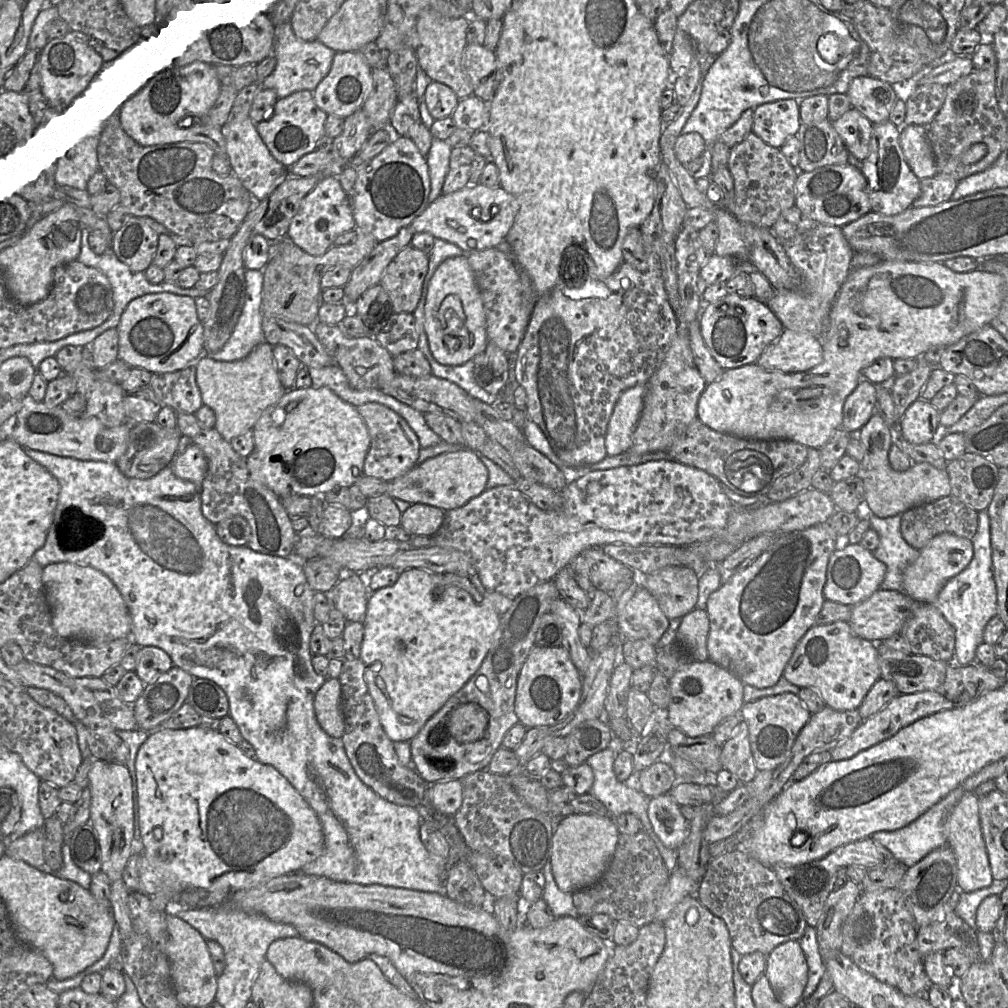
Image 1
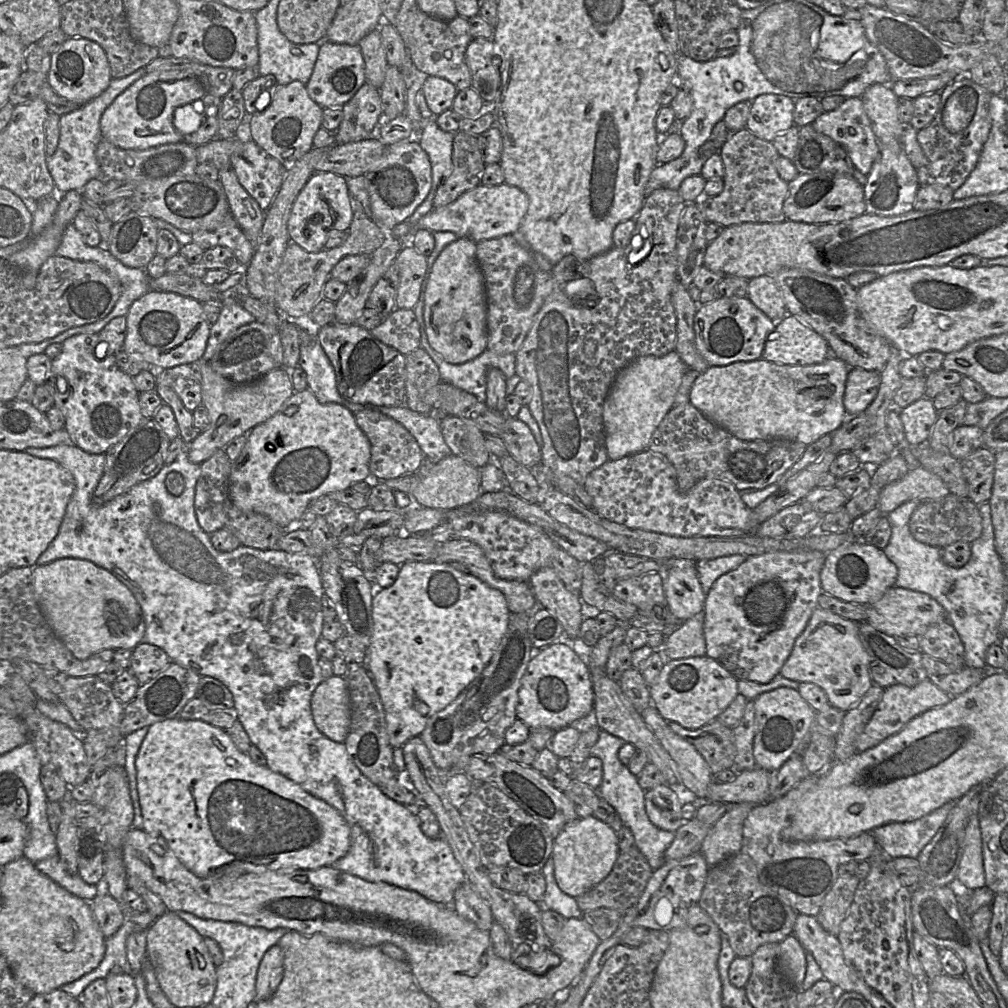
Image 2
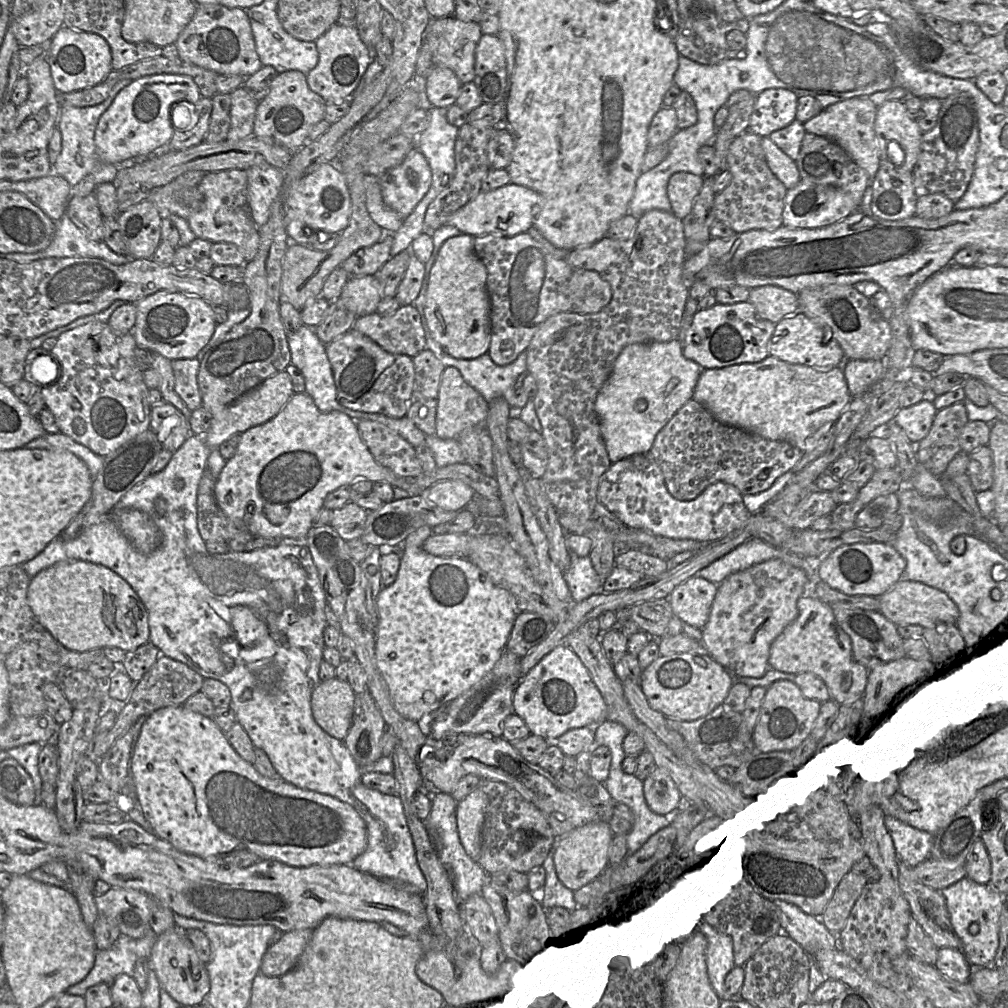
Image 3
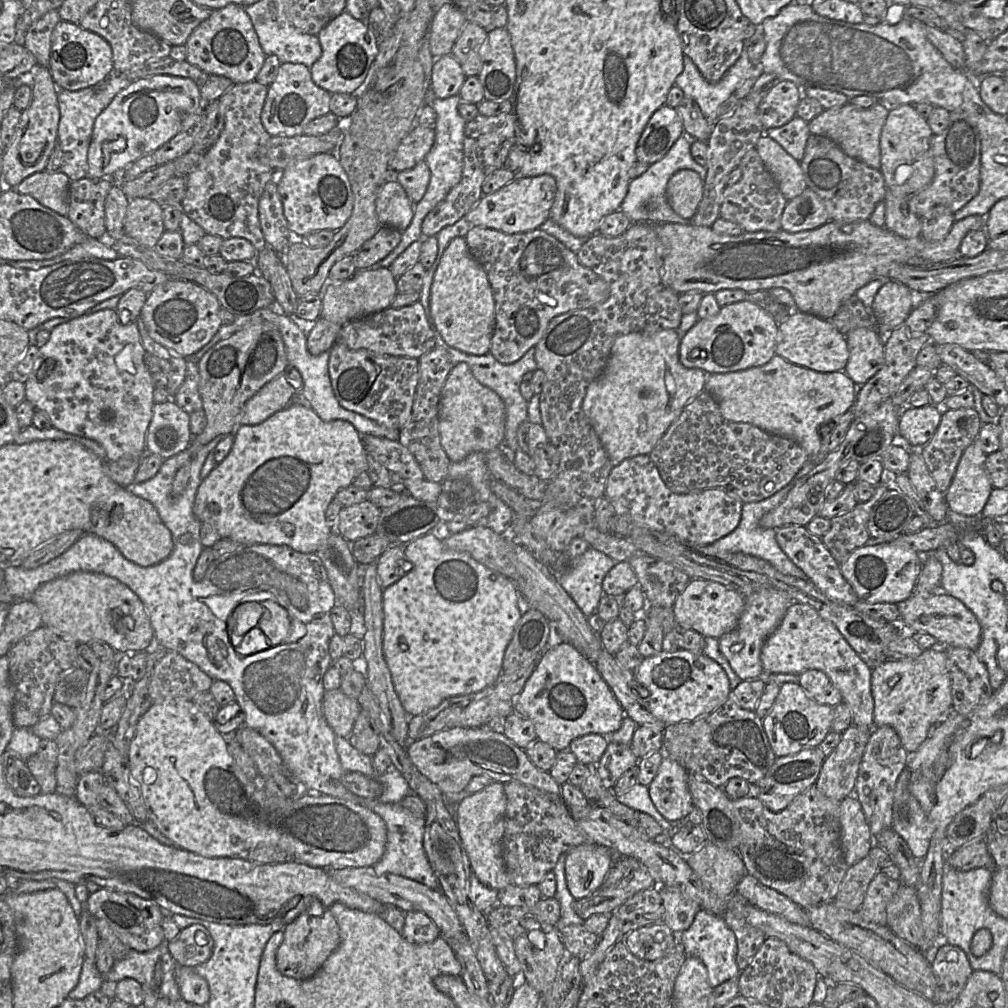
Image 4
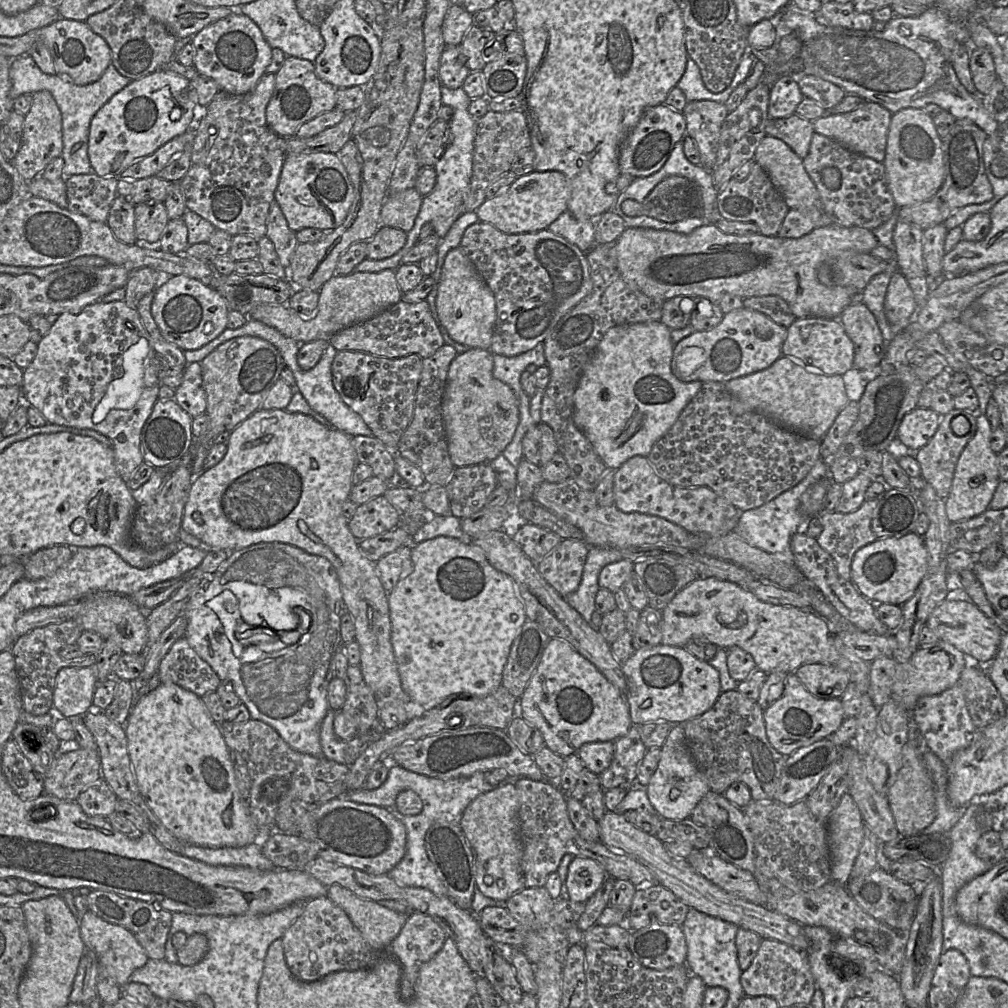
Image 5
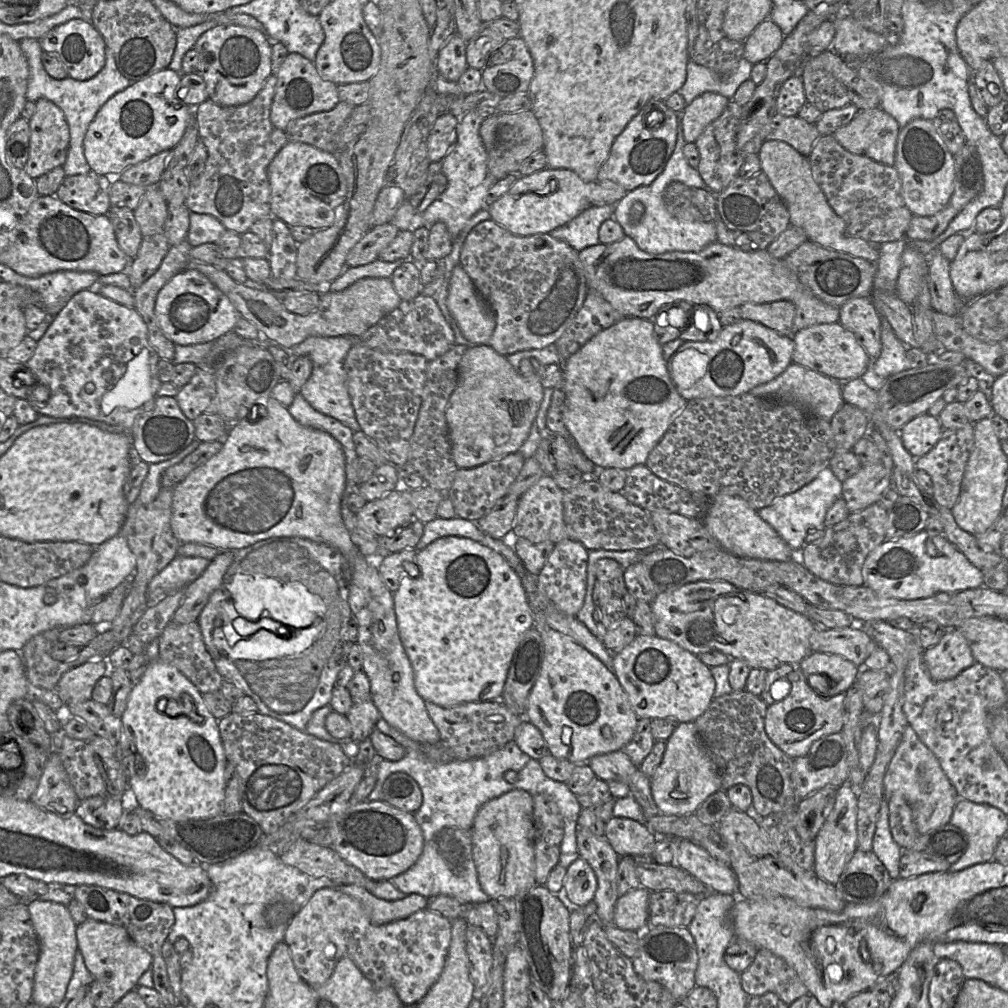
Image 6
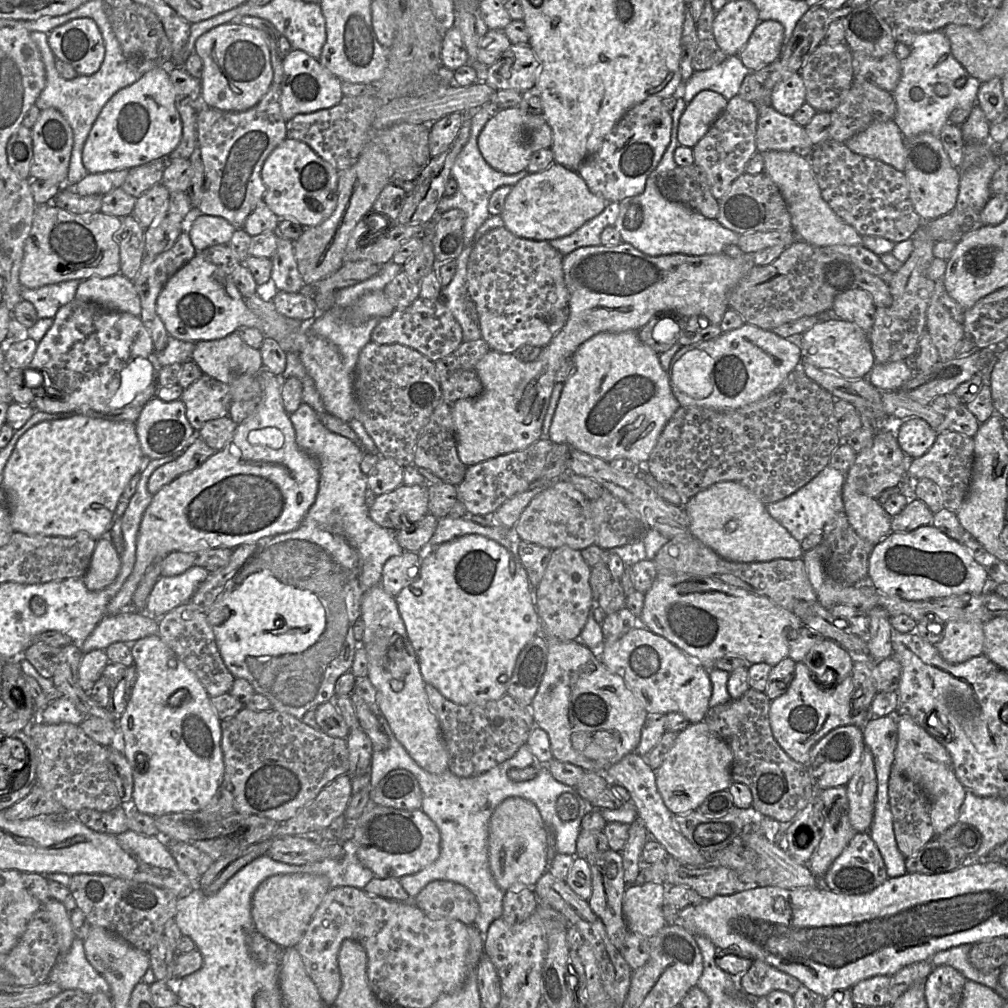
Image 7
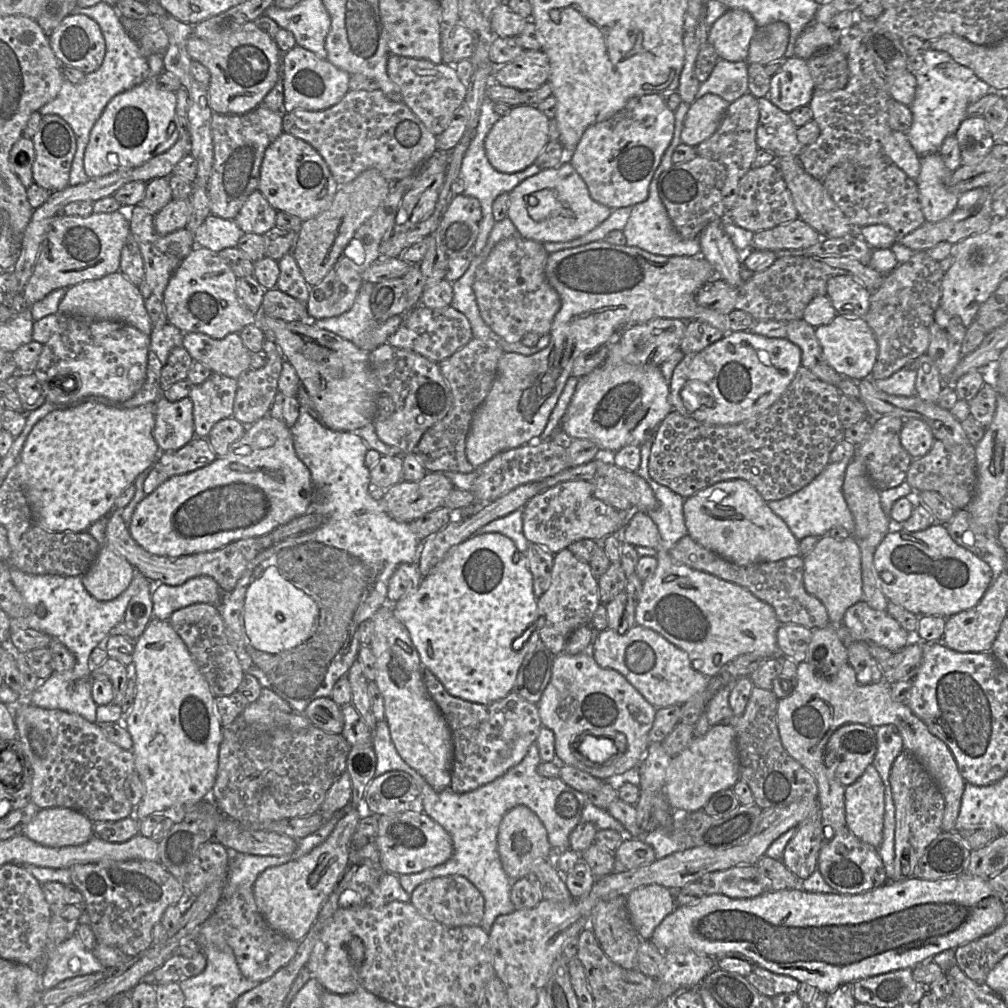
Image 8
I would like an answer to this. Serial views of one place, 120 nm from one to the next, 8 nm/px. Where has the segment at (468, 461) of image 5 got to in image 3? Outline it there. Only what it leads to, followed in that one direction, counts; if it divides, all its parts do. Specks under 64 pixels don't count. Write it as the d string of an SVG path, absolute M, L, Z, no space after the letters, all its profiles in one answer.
M445 367L441 375L436 412L436 435L441 439L457 439L460 433L472 426L485 426L489 403L472 386L467 384L459 370Z

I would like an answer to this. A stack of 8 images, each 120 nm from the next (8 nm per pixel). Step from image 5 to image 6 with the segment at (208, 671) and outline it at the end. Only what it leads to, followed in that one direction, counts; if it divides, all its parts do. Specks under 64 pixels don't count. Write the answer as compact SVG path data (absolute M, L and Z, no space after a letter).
M197 620L186 624L169 622L158 640L159 659L162 662L176 668L201 692L201 694L220 691L224 680L217 672L215 664L206 649Z

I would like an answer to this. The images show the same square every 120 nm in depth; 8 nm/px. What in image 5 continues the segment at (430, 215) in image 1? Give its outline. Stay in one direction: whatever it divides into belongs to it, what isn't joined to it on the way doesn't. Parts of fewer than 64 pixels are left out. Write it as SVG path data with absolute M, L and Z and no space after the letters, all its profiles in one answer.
M532 171L517 177L514 182L493 198L486 199L475 211L481 222L490 223L506 234L532 233L547 229L560 214L567 211L570 198L570 185L567 177L560 171Z

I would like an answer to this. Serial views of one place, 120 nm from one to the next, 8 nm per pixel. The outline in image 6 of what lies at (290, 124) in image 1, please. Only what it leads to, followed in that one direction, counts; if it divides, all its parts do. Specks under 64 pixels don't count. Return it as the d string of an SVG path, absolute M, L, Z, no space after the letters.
M289 53L285 61L275 71L277 85L270 119L272 124L284 130L295 119L333 109L339 100L337 84L326 80L318 73L314 62L299 53Z

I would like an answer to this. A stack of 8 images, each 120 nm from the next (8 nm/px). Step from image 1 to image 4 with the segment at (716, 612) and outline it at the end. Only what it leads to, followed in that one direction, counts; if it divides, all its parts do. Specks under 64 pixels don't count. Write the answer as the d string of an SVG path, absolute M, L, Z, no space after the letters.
M759 586L745 595L744 609L737 627L718 639L720 652L742 681L765 674L760 659L761 649L766 639L779 627L793 602L788 593L772 586Z

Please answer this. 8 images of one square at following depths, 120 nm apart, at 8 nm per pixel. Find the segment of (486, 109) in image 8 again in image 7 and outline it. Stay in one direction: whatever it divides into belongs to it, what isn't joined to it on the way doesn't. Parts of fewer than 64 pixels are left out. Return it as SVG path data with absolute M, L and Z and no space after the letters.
M482 108L471 112L470 136L455 159L451 168L451 176L457 182L457 191L451 196L443 196L437 206L437 213L441 214L450 209L461 209L466 216L464 224L464 247L465 245L474 246L474 235L477 229L490 216L488 211L488 202L491 194L500 186L515 185L519 180L527 176L527 170L516 174L504 174L492 168L483 158L478 148L478 136L491 116Z

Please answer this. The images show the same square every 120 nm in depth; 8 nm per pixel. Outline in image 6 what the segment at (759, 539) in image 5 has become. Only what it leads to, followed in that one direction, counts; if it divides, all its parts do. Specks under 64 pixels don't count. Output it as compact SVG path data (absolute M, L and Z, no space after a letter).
M829 467L822 470L816 478L814 478L810 483L803 486L801 489L787 494L782 497L774 499L774 501L767 507L757 510L758 515L767 522L772 528L779 534L779 536L791 547L791 549L796 552L798 557L798 552L803 548L805 543L805 537L810 528L816 528L824 530L824 521L826 517L827 510L832 506L832 504L842 496L842 482L833 474Z

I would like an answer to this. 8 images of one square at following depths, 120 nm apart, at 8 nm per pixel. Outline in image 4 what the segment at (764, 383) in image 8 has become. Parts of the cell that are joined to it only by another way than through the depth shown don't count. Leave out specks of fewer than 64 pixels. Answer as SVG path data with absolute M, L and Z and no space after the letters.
M750 301L721 307L713 317L699 319L680 340L679 360L686 368L699 368L707 374L730 373L763 366L775 355L779 324L764 309Z

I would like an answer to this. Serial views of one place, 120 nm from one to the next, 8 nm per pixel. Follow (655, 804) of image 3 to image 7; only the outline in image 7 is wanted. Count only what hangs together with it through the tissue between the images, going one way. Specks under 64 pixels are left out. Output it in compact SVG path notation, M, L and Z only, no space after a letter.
M704 722L690 723L677 733L662 764L655 770L656 785L666 807L675 815L697 810L705 798L732 784L730 746Z

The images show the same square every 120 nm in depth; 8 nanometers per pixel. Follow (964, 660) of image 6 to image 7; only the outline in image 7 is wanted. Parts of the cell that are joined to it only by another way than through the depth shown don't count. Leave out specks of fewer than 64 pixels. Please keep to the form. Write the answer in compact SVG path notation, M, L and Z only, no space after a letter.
M952 620L945 623L942 640L935 644L941 657L960 664L983 654L984 631L980 621Z

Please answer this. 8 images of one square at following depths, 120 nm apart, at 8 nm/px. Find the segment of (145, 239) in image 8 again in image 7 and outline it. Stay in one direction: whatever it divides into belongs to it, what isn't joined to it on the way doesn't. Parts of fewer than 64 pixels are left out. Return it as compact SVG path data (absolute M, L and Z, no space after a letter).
M183 231L169 250L156 256L146 256L145 254L142 265L136 277L131 280L134 283L140 298L141 313L139 317L144 326L150 332L156 353L161 352L166 348L169 339L169 334L156 311L156 301L158 295L160 294L166 282L179 269L188 263L196 255L196 253L198 252L194 248L189 234L186 231Z

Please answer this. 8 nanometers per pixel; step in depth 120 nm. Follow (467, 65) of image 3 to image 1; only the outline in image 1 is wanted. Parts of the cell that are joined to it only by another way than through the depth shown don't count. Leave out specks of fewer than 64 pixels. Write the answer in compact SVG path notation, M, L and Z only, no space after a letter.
M422 10L417 18L418 46L414 50L417 65L433 81L443 83L453 90L459 99L473 94L469 77L462 68L462 54L466 40L467 17L443 17L435 10Z

